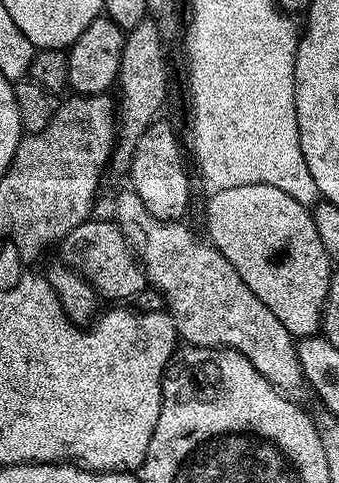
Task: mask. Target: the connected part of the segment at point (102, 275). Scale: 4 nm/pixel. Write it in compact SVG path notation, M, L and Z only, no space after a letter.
M92 217L85 220L81 225L77 225L77 229L73 229L73 233L63 238L62 246L83 247L83 264L81 264L83 276L91 282L95 292L104 300L131 301L142 291L148 290L147 272L144 271L134 247L118 223L107 219Z

